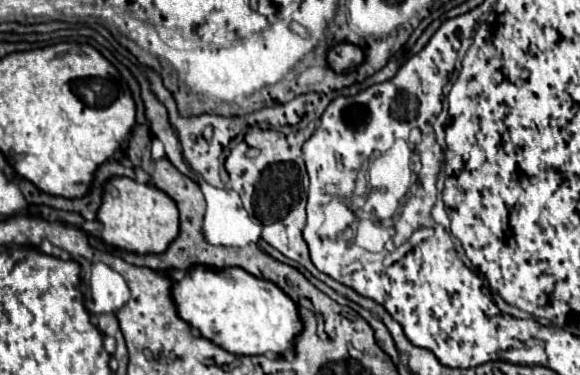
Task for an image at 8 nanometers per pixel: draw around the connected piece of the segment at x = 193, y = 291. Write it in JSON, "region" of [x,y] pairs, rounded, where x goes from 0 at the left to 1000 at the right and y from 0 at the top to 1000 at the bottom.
{"region":[[[340,707],[326,723],[326,739],[298,760],[298,792],[312,851],[319,851],[329,872],[343,877],[350,899],[357,899],[360,909],[367,909],[371,920],[384,925],[402,947],[453,947],[453,941],[484,947],[488,936],[509,920],[509,904],[522,883],[522,856],[509,803],[474,755],[447,744],[416,712],[395,712],[374,723],[367,712]]]}

